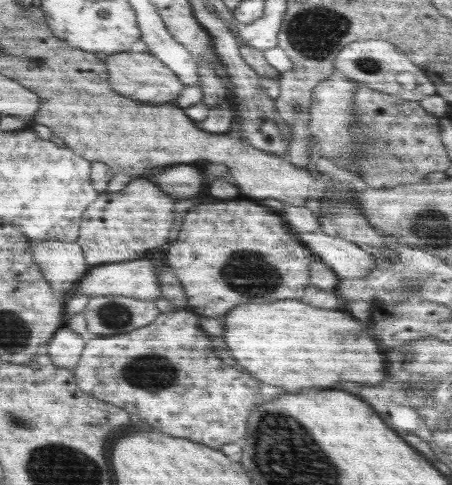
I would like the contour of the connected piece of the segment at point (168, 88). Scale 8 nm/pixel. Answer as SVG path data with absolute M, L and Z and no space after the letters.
M129 50L125 53L106 54L102 59L107 64L108 70L111 70L109 79L114 90L118 91L119 94L127 94L129 98L135 98L139 102L174 103L186 87L171 69L168 69L163 62L145 51L139 53Z

